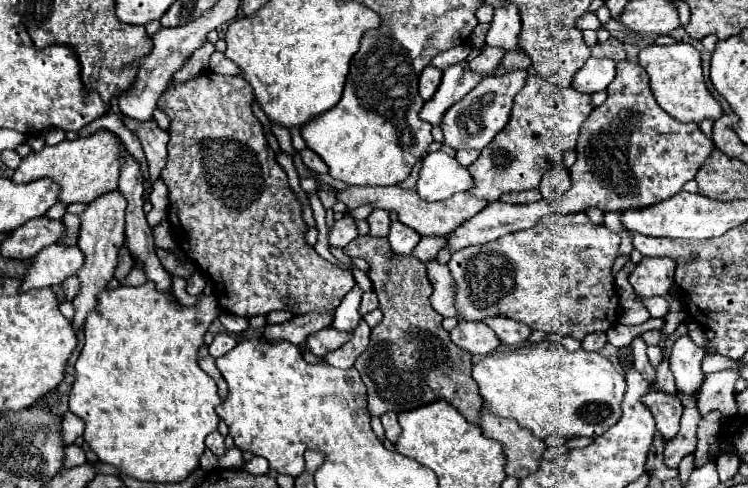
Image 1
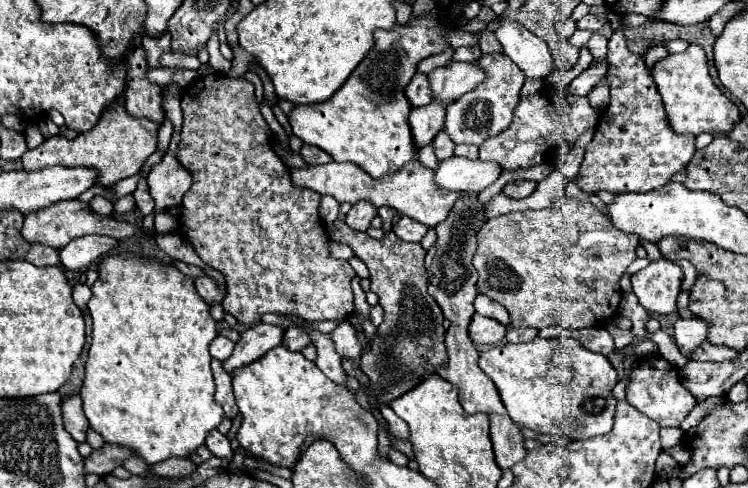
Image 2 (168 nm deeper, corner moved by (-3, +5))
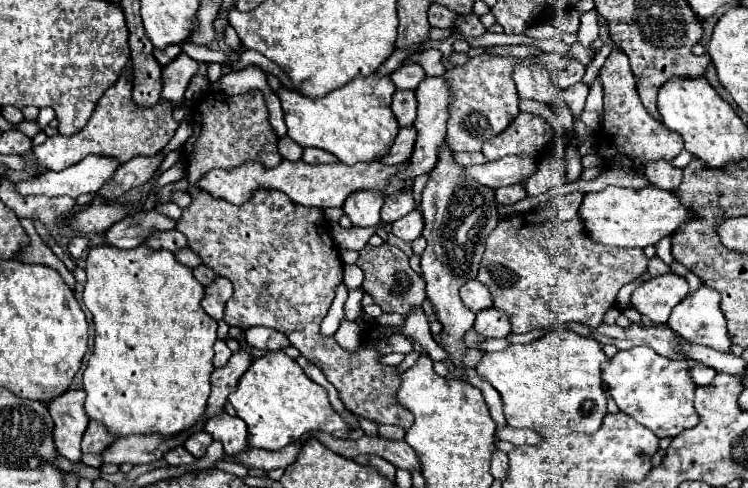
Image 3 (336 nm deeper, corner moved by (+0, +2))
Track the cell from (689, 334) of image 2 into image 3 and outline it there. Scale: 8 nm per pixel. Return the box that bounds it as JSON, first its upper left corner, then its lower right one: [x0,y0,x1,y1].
[667,286,731,352]

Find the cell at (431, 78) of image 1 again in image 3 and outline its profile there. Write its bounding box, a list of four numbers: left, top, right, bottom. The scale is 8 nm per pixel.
[393,90,417,126]

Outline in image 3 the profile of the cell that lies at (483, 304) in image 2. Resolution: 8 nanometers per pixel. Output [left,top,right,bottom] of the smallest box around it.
[461,280,493,312]

